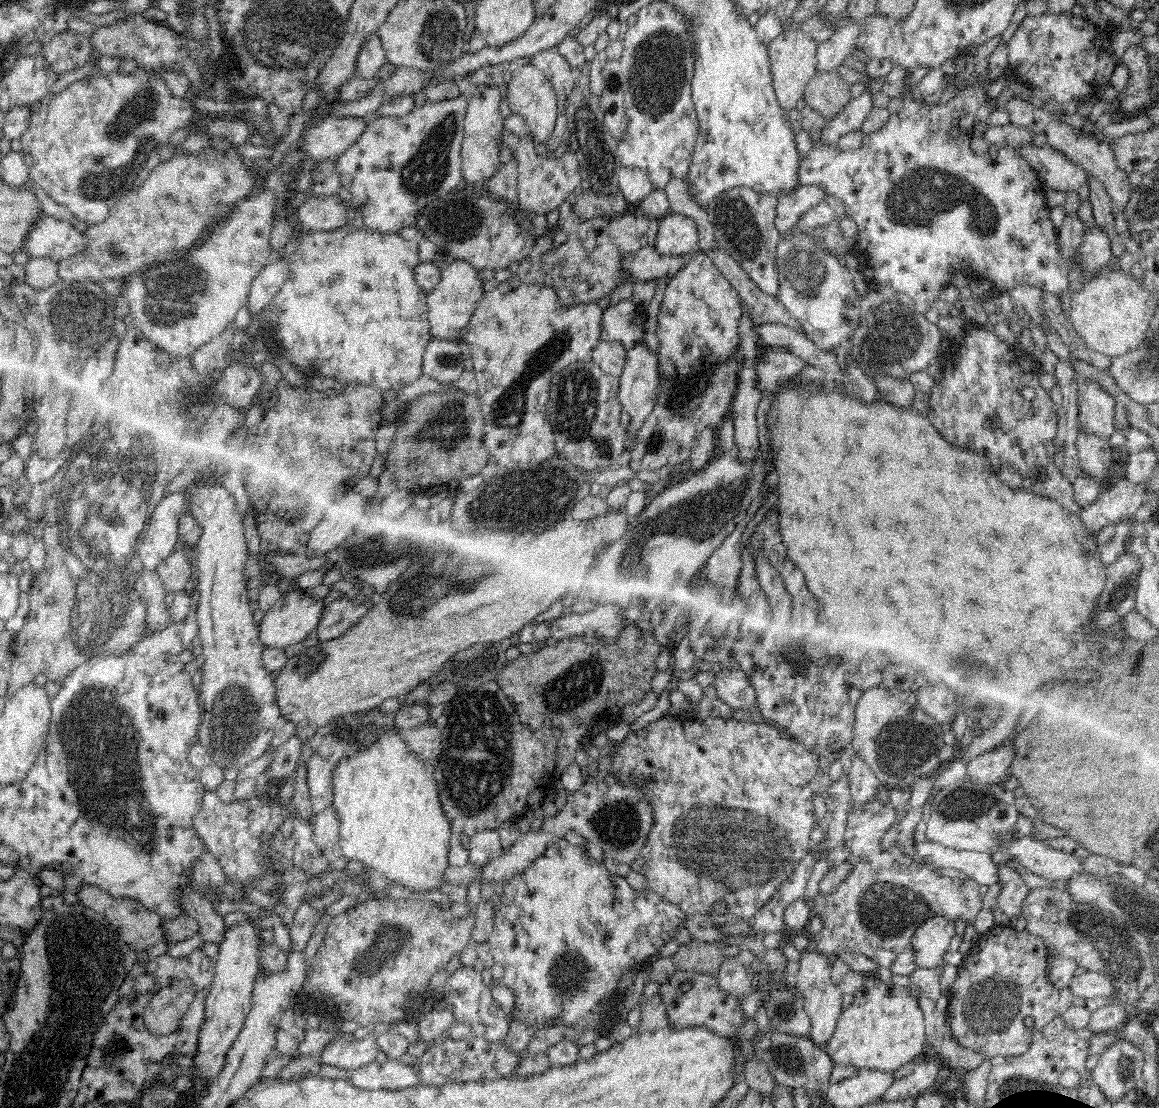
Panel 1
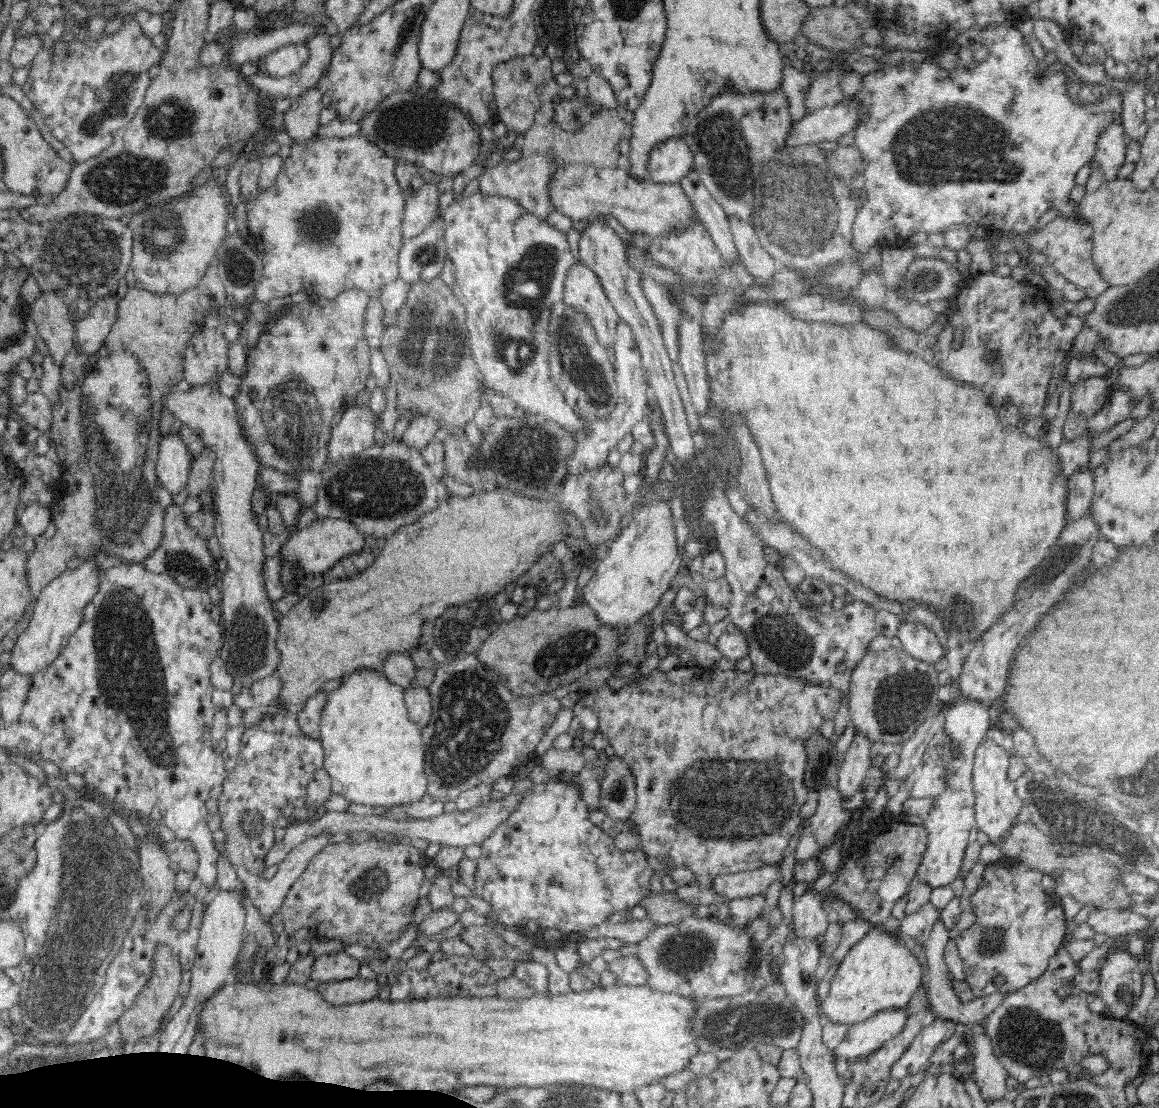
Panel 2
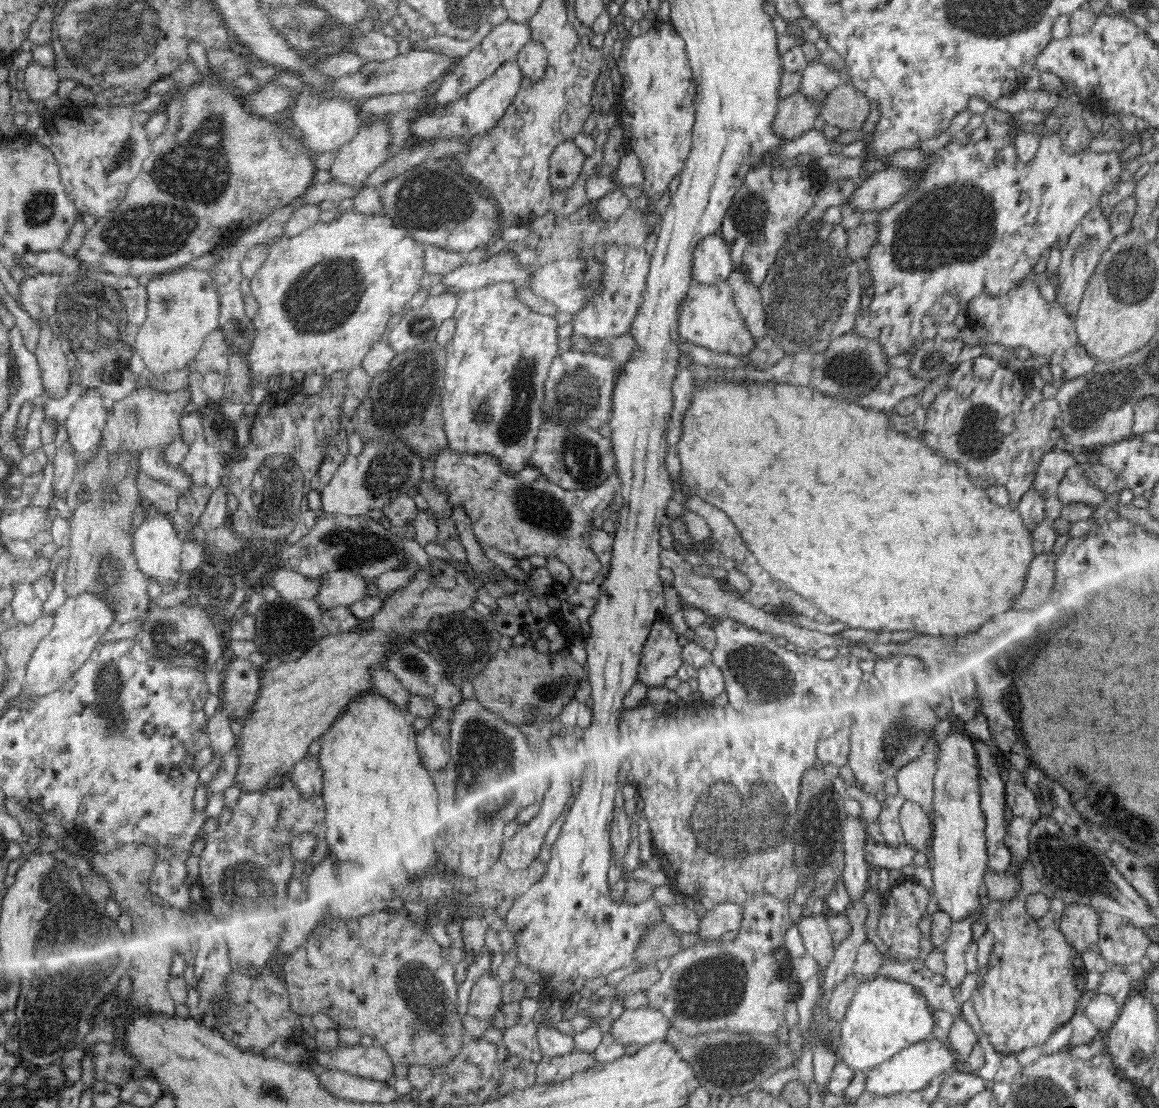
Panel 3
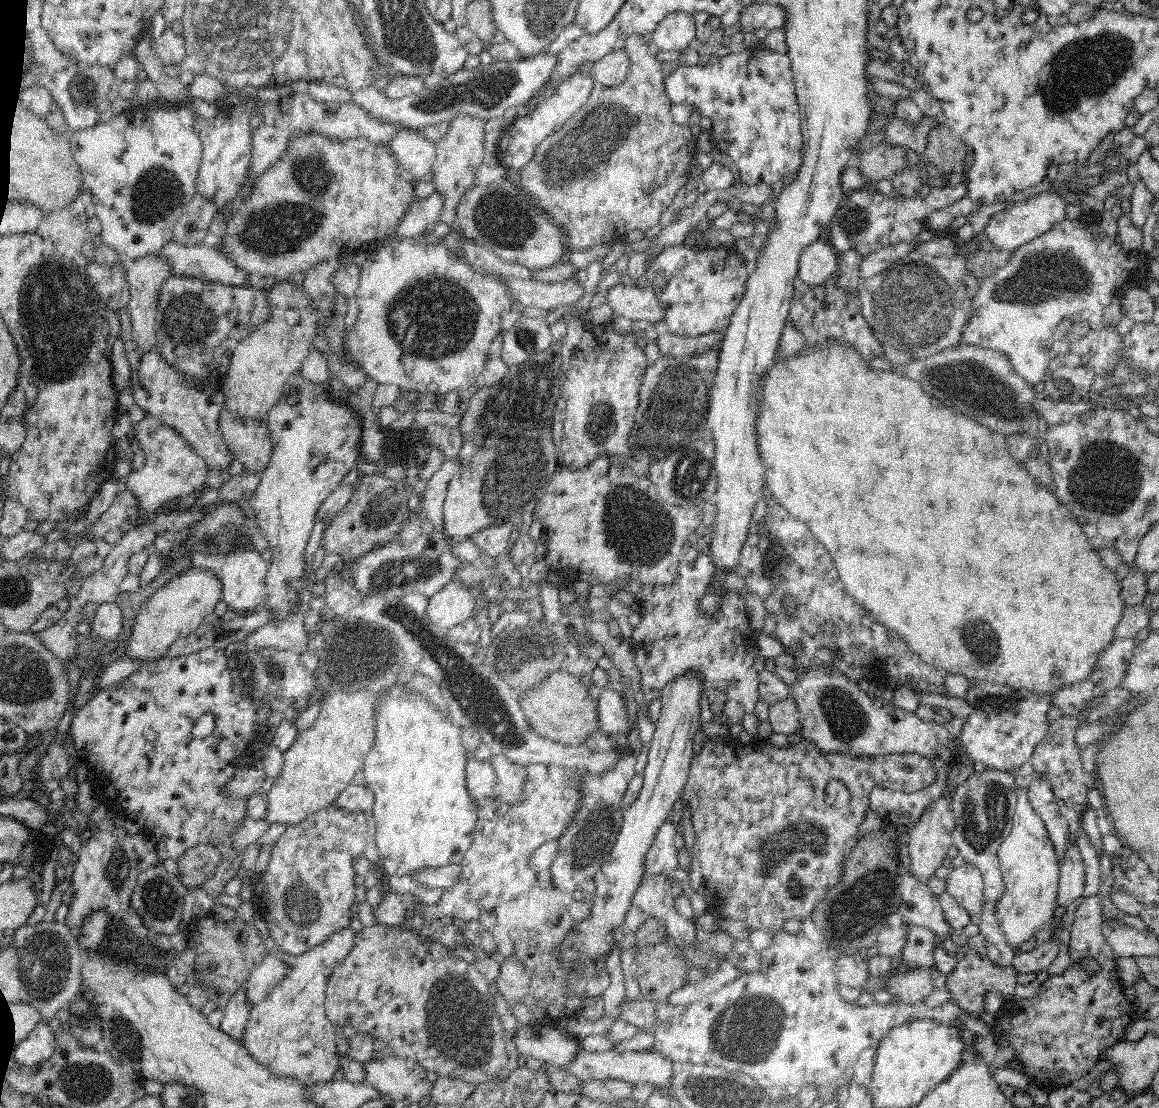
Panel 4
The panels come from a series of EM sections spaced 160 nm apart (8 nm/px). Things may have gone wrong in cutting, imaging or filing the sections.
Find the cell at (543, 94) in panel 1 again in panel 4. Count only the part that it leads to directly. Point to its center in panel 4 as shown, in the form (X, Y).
(611, 70)

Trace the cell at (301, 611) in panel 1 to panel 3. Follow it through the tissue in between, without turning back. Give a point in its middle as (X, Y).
(338, 589)

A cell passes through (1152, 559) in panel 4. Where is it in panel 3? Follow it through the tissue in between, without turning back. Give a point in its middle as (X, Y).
(1054, 464)

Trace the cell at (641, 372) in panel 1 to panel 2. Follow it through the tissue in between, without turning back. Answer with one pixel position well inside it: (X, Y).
(631, 375)

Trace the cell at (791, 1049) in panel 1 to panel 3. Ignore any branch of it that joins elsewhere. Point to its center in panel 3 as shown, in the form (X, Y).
(733, 1064)

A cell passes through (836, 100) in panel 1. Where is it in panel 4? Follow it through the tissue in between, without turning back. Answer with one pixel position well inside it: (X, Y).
(946, 150)

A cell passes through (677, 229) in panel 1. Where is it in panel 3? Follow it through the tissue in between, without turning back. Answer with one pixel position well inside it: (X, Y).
(712, 262)

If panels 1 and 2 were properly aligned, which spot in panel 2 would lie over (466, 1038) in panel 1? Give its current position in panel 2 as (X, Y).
(439, 957)

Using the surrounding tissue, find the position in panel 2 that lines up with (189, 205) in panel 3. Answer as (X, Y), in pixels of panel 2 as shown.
(171, 149)

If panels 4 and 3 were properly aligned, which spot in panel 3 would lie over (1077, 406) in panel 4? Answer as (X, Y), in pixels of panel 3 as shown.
(954, 372)

